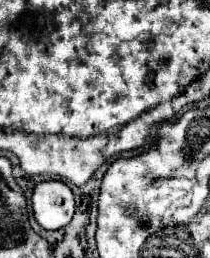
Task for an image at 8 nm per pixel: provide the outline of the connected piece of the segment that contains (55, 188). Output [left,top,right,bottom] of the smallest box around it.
[32,180,76,230]

